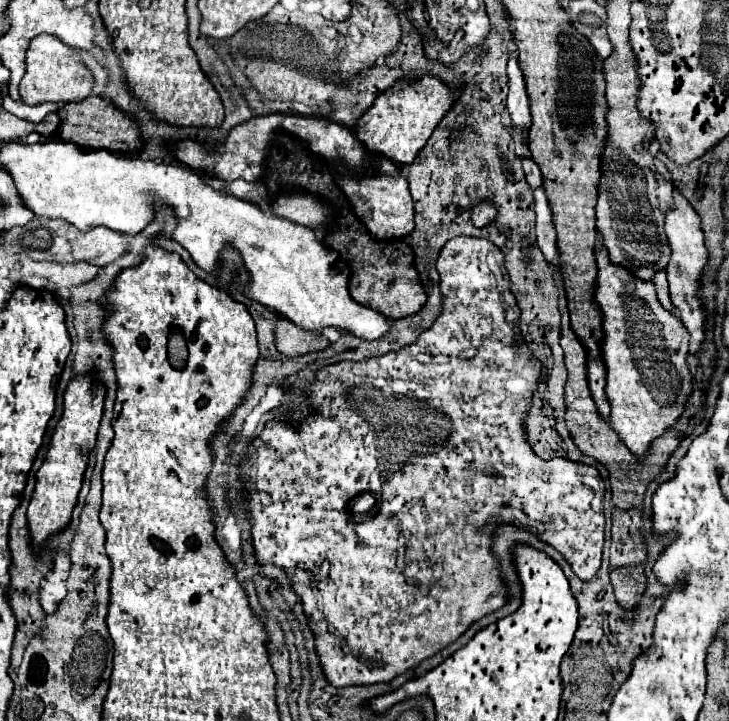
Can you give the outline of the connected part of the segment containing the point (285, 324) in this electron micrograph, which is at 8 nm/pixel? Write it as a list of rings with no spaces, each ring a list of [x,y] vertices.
[[[282,316],[274,328],[274,338],[276,338],[276,348],[280,350],[280,354],[288,358],[302,356],[308,352],[318,352],[332,344],[326,336],[304,332],[302,328],[296,328],[290,320]]]

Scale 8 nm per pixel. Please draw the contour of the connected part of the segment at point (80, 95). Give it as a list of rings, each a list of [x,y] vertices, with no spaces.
[[[42,34],[32,40],[26,52],[26,74],[20,82],[20,96],[26,104],[36,106],[42,102],[78,102],[92,94],[92,86],[94,76],[74,48],[62,44],[58,36],[50,34]]]

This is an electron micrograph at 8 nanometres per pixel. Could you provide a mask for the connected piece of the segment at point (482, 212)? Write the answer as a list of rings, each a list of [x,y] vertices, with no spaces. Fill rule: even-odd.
[[[488,201],[475,204],[471,209],[471,222],[476,228],[484,228],[490,220],[494,220],[496,208]]]

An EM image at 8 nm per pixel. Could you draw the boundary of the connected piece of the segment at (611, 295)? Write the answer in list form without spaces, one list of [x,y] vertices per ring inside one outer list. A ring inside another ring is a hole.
[[[598,236],[598,280],[596,280],[596,300],[604,312],[604,364],[608,370],[606,376],[606,396],[612,406],[612,428],[618,438],[630,448],[636,458],[644,458],[650,444],[662,436],[668,428],[672,428],[678,418],[684,414],[688,406],[688,396],[692,394],[692,374],[686,364],[688,356],[688,340],[690,334],[686,326],[674,318],[658,300],[656,288],[652,282],[638,280],[626,268],[610,262],[606,248],[602,246],[602,238]]]

